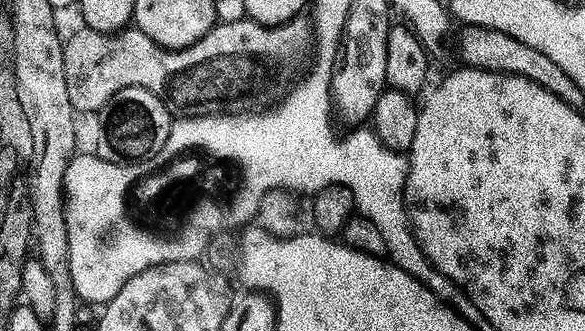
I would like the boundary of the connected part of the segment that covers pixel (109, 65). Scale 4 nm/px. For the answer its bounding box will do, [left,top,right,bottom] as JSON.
[63,16,314,116]

